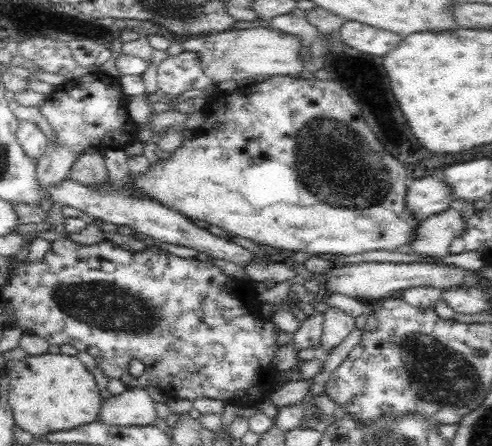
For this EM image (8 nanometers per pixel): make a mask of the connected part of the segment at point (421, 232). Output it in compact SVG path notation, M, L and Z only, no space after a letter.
M452 206L420 222L410 245L420 255L446 256L450 243L464 232L466 225L467 220L462 217L462 211L457 206Z

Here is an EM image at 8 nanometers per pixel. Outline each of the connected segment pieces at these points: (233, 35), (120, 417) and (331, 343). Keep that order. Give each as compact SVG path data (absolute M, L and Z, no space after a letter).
M260 24L247 29L185 37L182 47L183 51L192 51L198 55L198 65L214 85L226 80L238 82L244 78L255 79L258 75L296 77L305 66L298 55L302 50L298 37Z
M130 388L106 400L98 420L116 426L150 426L156 420L154 400L145 389Z
M326 306L321 336L321 353L336 348L356 328L355 318L344 311Z

